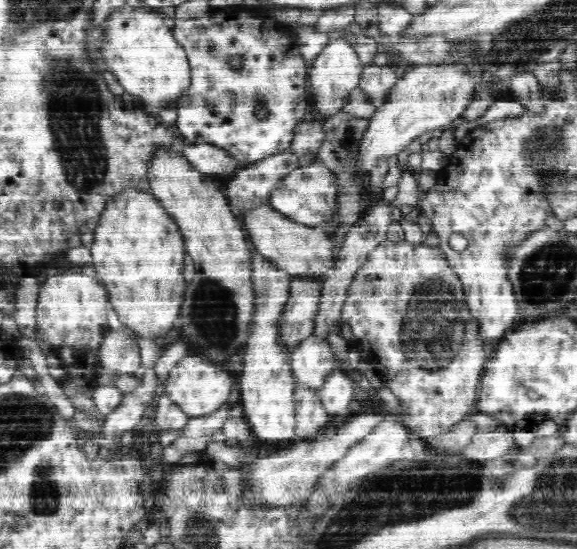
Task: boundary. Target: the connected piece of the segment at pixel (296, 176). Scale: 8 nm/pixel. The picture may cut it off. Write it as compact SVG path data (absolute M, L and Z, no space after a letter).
M315 159L310 165L298 166L282 177L271 191L267 206L295 223L315 227L322 225L330 205L336 203L336 191L337 188L332 183L331 170L327 169L321 160Z

